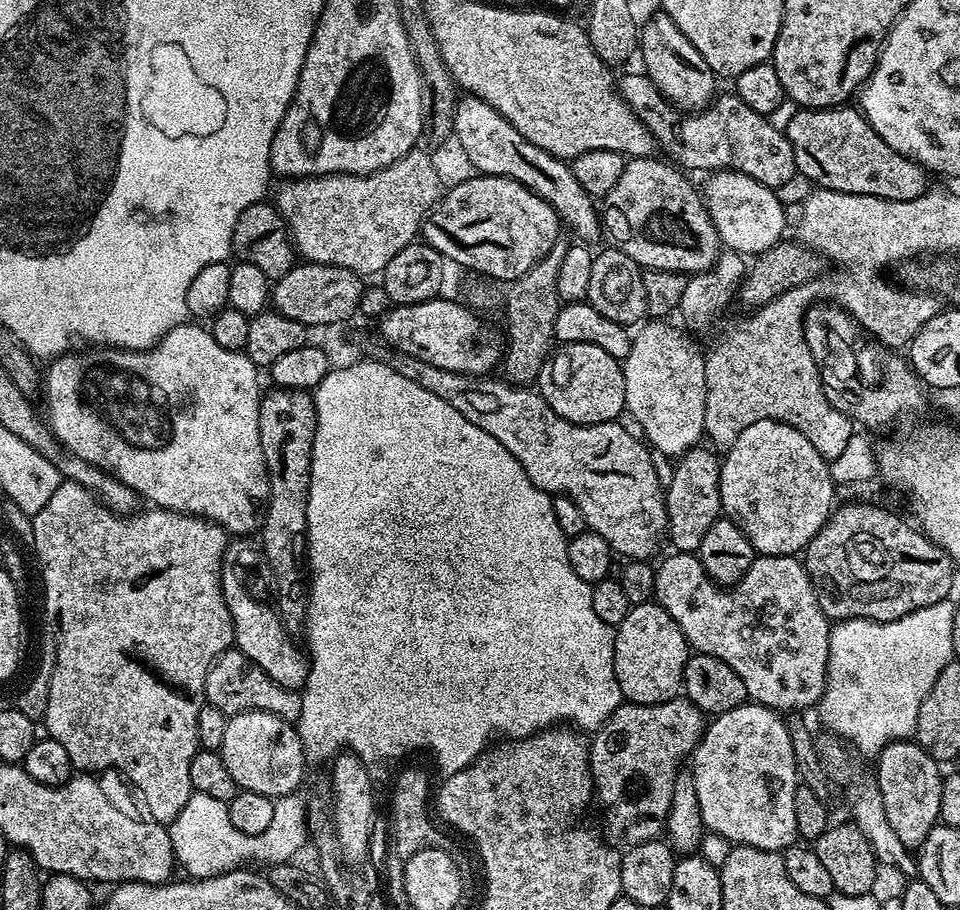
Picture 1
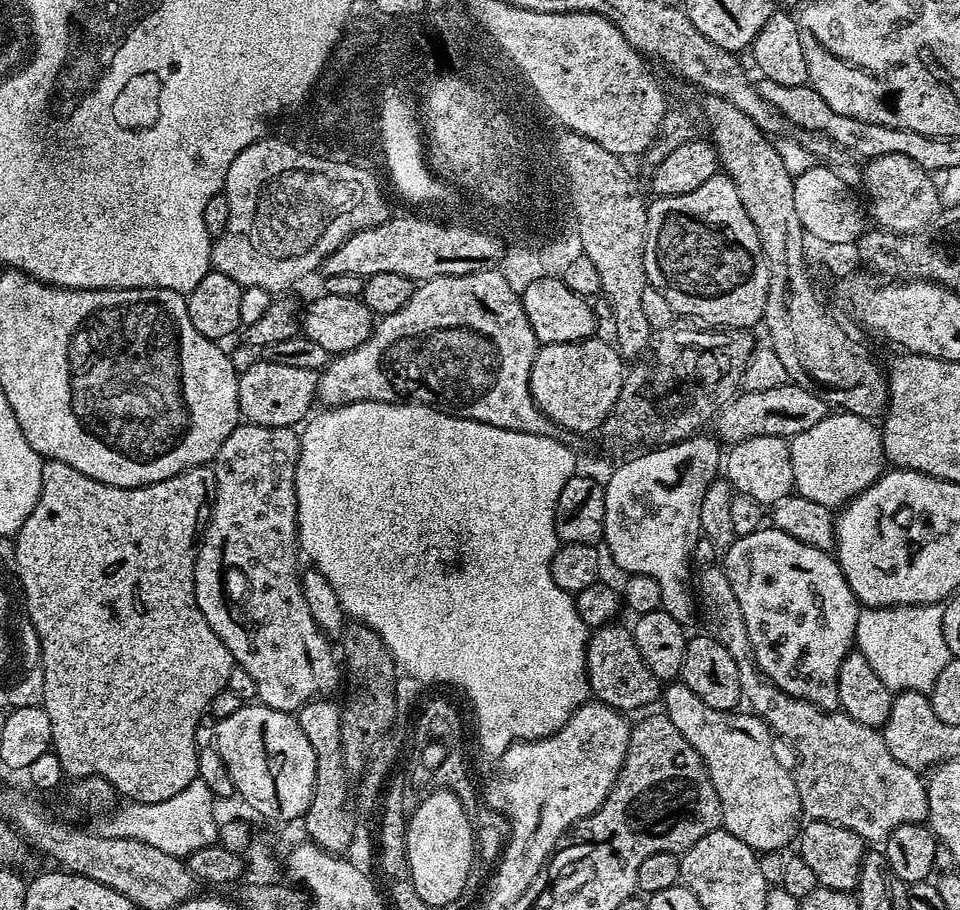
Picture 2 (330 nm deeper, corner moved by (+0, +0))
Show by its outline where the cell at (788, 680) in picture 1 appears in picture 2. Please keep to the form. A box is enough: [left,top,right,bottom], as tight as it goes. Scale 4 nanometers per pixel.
[722,526,862,712]

